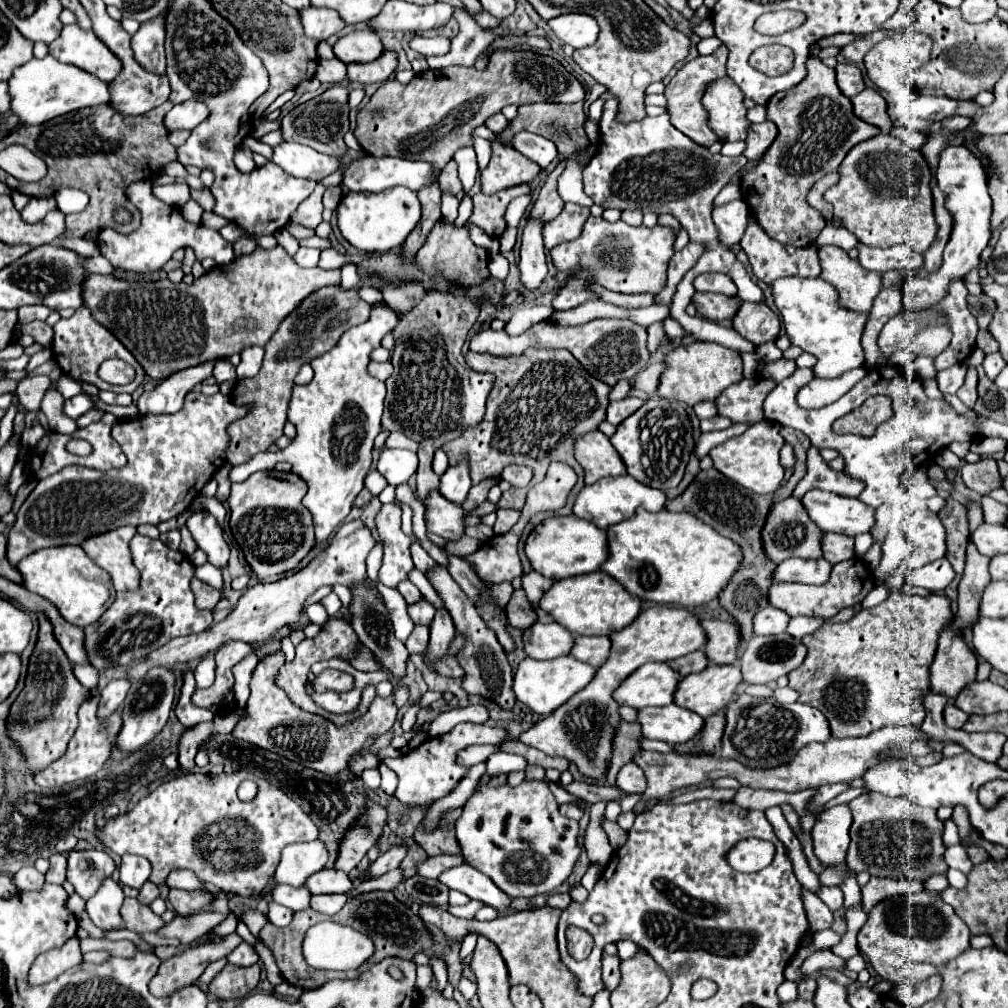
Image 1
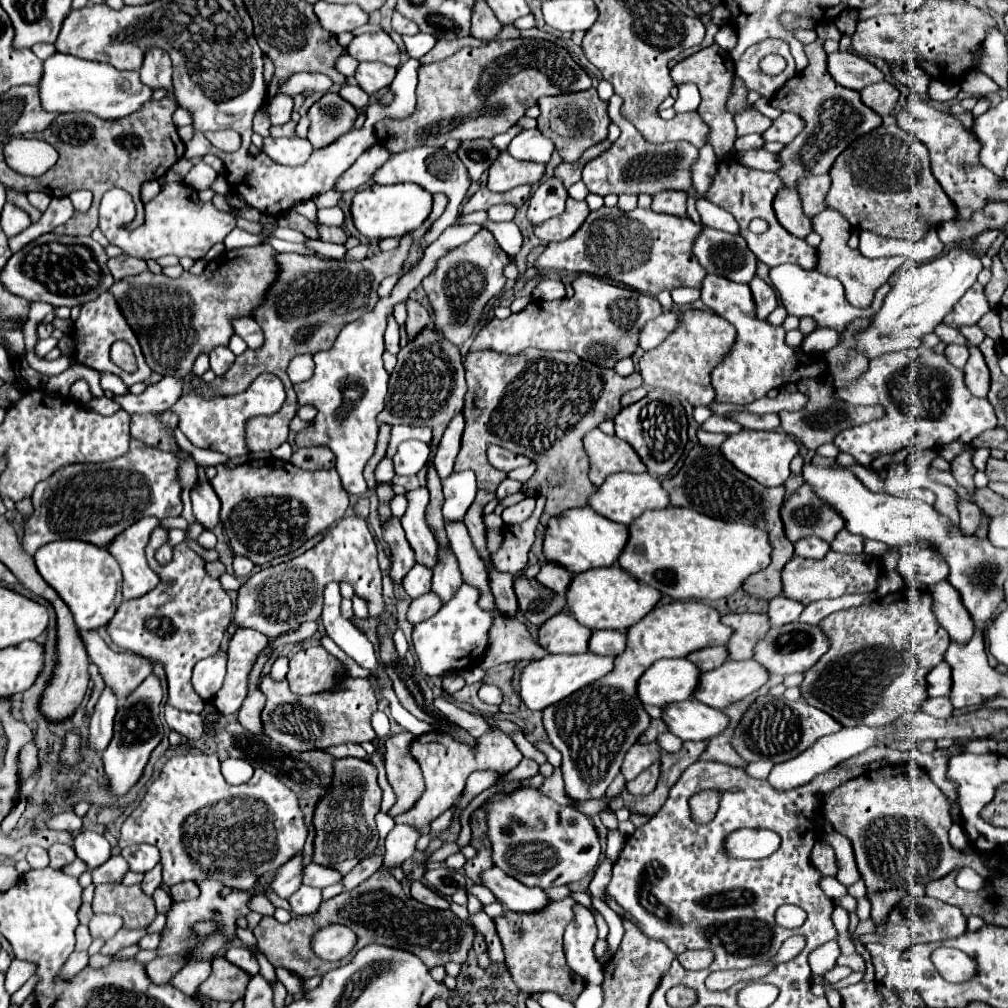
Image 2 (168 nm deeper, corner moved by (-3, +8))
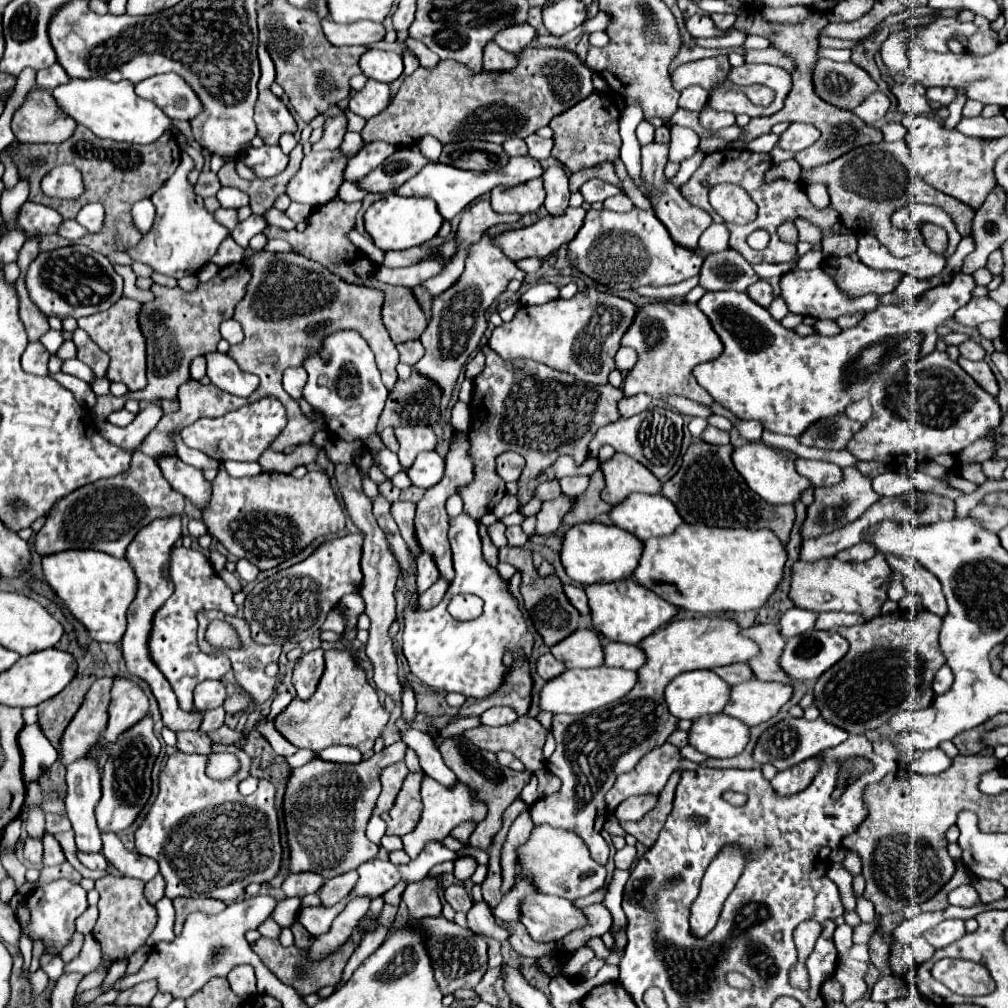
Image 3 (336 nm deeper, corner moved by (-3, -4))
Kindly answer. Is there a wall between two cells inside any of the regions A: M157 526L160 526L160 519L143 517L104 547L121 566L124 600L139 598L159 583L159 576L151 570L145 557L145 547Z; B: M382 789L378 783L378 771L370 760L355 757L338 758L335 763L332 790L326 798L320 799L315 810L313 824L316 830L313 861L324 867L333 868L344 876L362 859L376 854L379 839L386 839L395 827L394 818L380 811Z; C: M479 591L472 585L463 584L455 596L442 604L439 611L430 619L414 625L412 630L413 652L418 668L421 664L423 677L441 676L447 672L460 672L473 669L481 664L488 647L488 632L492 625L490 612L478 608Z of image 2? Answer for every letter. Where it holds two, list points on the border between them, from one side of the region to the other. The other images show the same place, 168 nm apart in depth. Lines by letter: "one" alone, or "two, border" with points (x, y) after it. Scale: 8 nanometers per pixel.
A: one
B: two, border (379, 810), (374, 816), (374, 820), (377, 834), (380, 838)
C: one

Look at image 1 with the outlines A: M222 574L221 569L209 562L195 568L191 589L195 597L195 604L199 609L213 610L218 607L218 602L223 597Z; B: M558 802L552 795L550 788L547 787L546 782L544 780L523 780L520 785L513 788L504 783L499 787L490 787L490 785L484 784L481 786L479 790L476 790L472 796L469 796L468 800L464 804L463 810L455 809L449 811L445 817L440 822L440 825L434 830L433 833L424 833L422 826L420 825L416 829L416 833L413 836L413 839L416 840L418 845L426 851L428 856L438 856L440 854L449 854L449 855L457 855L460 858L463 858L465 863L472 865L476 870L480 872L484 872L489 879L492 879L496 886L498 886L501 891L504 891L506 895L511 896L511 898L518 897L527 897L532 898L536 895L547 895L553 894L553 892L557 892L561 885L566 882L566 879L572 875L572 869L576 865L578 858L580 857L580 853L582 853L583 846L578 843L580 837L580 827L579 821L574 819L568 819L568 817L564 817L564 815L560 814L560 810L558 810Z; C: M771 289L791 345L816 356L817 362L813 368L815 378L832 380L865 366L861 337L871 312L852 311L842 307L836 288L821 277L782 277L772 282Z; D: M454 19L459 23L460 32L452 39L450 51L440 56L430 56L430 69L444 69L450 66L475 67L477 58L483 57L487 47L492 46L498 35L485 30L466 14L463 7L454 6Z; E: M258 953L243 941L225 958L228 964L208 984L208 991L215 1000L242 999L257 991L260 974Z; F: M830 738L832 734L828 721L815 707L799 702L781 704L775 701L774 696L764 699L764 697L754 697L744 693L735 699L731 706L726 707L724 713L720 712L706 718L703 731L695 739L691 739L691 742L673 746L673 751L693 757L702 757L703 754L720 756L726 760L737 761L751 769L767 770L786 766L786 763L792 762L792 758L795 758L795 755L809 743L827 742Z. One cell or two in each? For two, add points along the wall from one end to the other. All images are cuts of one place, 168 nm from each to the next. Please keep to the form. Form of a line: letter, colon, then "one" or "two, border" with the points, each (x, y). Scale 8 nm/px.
A: two, border (194, 576), (208, 583), (221, 592)
B: two, border (462, 810), (455, 821), (454, 831), (463, 857)
C: one
D: one
E: two, border (259, 963), (257, 962), (249, 966), (228, 964)
F: two, border (724, 713), (724, 727), (720, 739), (720, 755)

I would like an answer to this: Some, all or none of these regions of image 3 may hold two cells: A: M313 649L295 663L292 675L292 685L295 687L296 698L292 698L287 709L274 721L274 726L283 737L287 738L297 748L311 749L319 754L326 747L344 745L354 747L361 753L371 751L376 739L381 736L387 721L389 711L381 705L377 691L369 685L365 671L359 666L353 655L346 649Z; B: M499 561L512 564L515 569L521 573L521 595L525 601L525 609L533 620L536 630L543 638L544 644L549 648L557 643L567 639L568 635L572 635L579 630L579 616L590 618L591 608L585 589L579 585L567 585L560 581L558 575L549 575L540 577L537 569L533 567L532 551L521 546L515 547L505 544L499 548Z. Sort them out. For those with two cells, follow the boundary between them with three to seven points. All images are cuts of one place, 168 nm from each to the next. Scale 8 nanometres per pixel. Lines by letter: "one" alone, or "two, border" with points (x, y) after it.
A: two, border (324, 652), (322, 674), (312, 694), (304, 700), (296, 698)
B: two, border (564, 585), (563, 592), (580, 614)

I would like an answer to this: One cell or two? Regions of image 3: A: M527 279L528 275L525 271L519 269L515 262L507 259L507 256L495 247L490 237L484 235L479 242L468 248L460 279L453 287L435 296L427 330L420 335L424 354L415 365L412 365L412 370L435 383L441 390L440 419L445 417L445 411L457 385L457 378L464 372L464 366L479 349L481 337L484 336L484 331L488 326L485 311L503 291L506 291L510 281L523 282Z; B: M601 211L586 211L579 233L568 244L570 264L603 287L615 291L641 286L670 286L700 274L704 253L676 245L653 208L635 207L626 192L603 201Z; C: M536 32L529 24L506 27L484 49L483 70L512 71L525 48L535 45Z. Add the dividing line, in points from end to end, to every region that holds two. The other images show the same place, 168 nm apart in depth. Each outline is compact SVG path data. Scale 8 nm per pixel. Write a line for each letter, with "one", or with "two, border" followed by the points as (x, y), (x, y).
A: one
B: two, border (633, 205), (626, 212), (605, 208)
C: two, border (494, 41), (499, 47), (517, 57)

